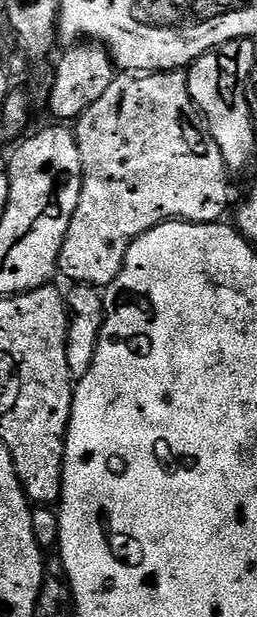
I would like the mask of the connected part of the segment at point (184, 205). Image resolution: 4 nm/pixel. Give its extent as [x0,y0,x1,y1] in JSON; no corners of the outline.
[58,71,231,289]

